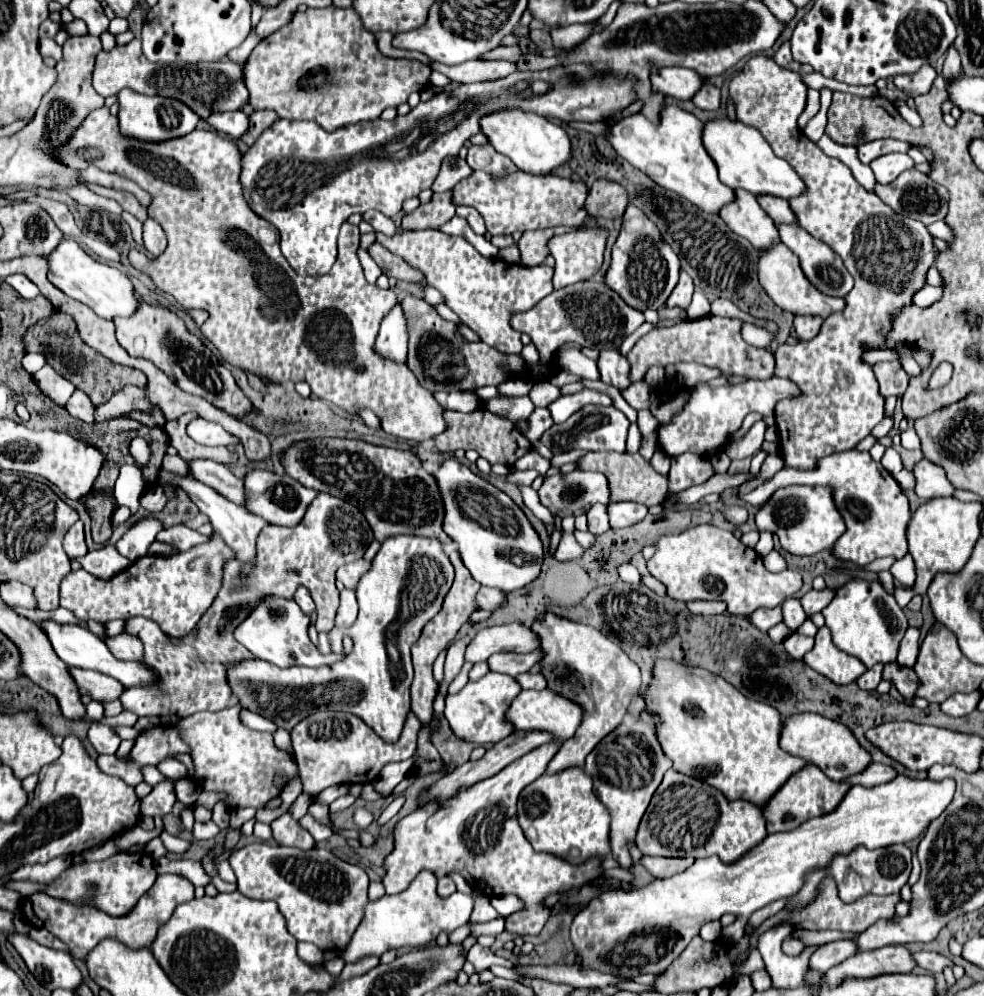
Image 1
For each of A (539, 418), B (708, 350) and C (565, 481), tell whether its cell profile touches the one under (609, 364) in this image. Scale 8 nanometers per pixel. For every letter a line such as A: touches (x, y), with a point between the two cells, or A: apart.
A: apart
B: touches (629, 369)
C: apart

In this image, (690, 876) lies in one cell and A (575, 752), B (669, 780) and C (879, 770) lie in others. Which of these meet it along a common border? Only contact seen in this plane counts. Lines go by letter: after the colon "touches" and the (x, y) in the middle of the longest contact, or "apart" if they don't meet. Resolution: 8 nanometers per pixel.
A: apart
B: touches (735, 860)
C: touches (875, 784)

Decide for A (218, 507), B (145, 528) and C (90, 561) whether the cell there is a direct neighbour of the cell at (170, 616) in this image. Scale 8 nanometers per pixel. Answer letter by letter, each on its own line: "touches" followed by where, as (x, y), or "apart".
A: touches (224, 543)
B: touches (138, 558)
C: touches (105, 579)

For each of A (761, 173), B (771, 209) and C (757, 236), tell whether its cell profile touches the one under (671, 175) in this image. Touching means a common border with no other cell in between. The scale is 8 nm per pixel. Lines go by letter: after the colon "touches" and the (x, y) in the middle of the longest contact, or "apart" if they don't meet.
A: touches (713, 161)
B: apart
C: touches (729, 202)

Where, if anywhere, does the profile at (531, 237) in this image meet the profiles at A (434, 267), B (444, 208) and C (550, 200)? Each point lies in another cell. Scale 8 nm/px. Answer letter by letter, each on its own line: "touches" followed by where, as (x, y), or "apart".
A: touches (532, 266)
B: apart
C: touches (545, 228)

